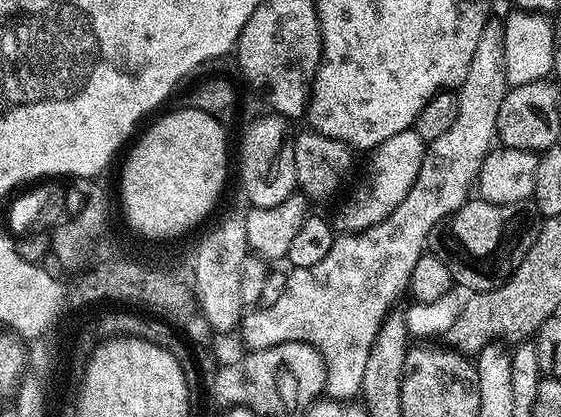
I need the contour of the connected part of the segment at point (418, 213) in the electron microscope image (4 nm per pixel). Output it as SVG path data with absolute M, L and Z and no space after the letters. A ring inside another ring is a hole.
M492 16L489 17L486 28L482 28L474 60L470 60L470 72L466 72L466 80L458 88L458 120L454 120L452 127L438 136L438 140L427 143L421 170L405 199L380 223L359 233L341 233L337 236L330 252L326 252L326 257L319 264L314 264L314 268L293 269L288 274L282 296L278 296L274 304L249 309L238 327L238 335L245 342L245 347L248 350L265 350L287 342L310 344L324 361L324 389L327 397L332 400L355 399L360 392L362 371L366 369L366 359L378 336L378 328L382 328L382 320L388 315L388 311L399 303L396 301L399 300L400 293L403 295L407 291L410 272L414 272L414 264L418 264L418 260L426 253L430 232L451 218L459 206L469 201L468 189L471 186L473 189L482 168L482 160L486 160L497 141L498 108L508 89L504 23L499 17L496 19L496 16Z

